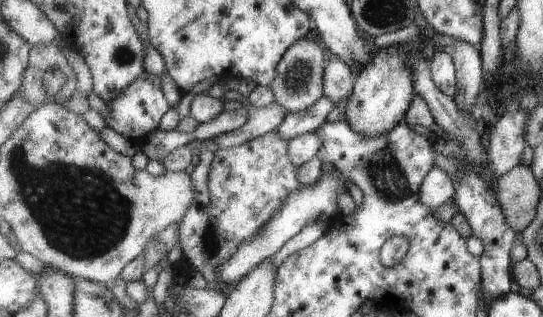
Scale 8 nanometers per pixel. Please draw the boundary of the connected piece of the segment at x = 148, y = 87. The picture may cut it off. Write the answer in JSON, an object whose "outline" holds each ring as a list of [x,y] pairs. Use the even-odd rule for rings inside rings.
{"outline":[[[149,72],[130,85],[130,88],[120,98],[111,103],[105,102],[105,104],[109,108],[109,115],[105,118],[106,126],[136,144],[145,142],[149,134],[159,130],[163,116],[171,110],[165,98],[165,92],[163,92],[161,78],[152,76]]]}

